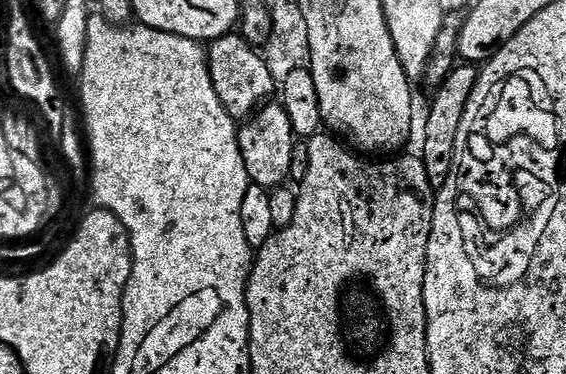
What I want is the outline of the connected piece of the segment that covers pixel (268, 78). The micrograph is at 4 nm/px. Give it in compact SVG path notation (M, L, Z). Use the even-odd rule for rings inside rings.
M239 32L216 38L206 47L207 67L213 88L217 88L217 100L221 100L225 112L229 112L229 116L236 120L250 118L277 90L277 81L270 72L266 57L255 50L258 49Z

